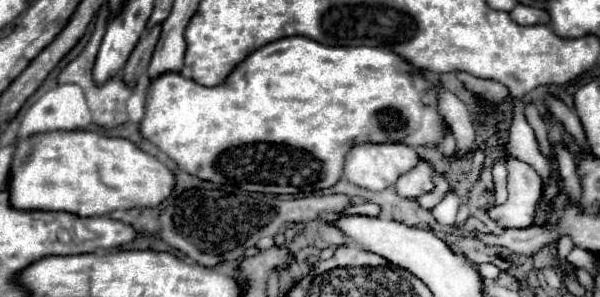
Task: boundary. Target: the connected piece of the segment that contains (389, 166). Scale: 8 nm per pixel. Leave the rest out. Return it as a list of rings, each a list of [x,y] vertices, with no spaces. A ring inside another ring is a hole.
[[[361,143],[353,145],[353,149],[349,149],[349,153],[345,155],[343,175],[357,187],[365,187],[369,191],[383,191],[391,187],[399,179],[399,175],[415,167],[417,161],[419,155],[415,153],[413,147],[405,143]]]

